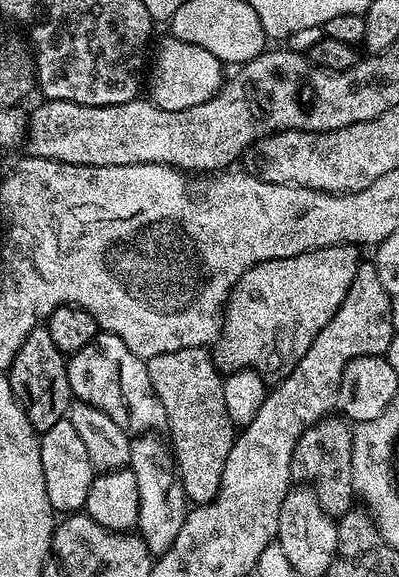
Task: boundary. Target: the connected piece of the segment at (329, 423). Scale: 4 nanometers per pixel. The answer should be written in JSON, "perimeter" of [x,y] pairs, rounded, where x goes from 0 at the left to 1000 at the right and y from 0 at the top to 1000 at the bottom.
{"perimeter":[[[820,719],[782,733],[762,747],[762,754],[752,754],[737,776],[737,794],[727,811],[729,828],[747,837],[774,837],[797,860],[802,879],[812,879],[812,886],[840,899],[870,889],[882,879],[877,809],[885,766],[887,752],[880,738],[855,721]]]}

